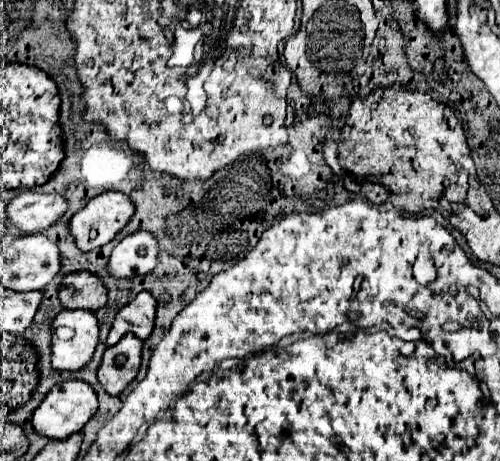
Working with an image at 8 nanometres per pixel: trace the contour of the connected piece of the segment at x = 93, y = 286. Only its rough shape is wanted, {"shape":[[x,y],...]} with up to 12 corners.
{"shape":[[64,275],[58,297],[66,309],[96,311],[108,289],[96,275]]}

